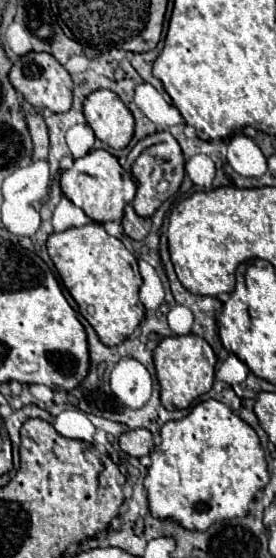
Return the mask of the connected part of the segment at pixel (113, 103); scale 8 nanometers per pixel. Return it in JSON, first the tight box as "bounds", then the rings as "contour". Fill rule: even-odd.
{"bounds":[84,91,134,149],"contour":[[[114,91],[90,93],[84,103],[84,117],[94,135],[112,149],[124,149],[134,135],[134,117]]]}

